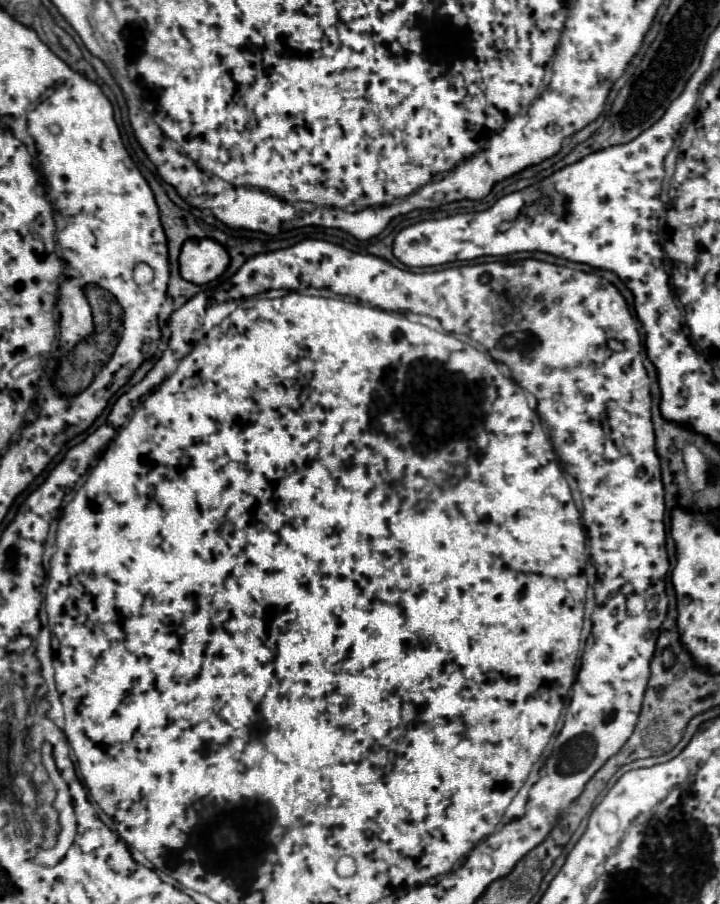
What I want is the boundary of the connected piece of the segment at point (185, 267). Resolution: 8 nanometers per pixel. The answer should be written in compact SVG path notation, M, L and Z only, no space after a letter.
M210 238L186 240L180 252L180 274L194 284L208 284L228 268L228 252Z

